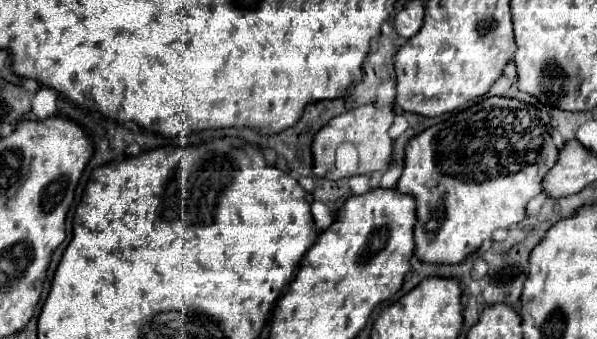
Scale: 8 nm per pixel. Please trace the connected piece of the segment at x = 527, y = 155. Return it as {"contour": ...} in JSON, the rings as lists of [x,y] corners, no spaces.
{"contour":[[[493,96],[493,98],[485,98],[465,110],[459,110],[455,114],[451,114],[445,122],[441,124],[435,124],[427,130],[423,130],[421,134],[413,136],[405,148],[405,166],[403,166],[403,176],[399,178],[397,182],[397,190],[399,192],[405,192],[405,194],[411,194],[415,196],[417,200],[417,224],[415,224],[415,256],[421,258],[423,262],[429,262],[429,264],[459,264],[463,262],[469,254],[477,252],[481,248],[481,244],[485,240],[491,240],[493,232],[503,228],[507,230],[509,226],[513,224],[519,224],[523,218],[525,218],[525,208],[527,208],[527,202],[537,196],[541,190],[543,190],[543,178],[545,174],[555,166],[555,160],[557,160],[557,146],[553,144],[553,138],[551,138],[551,114],[549,114],[549,108],[535,108],[535,106],[529,106],[527,102],[521,102],[521,100],[515,100],[515,98],[501,98],[501,96]]]}

